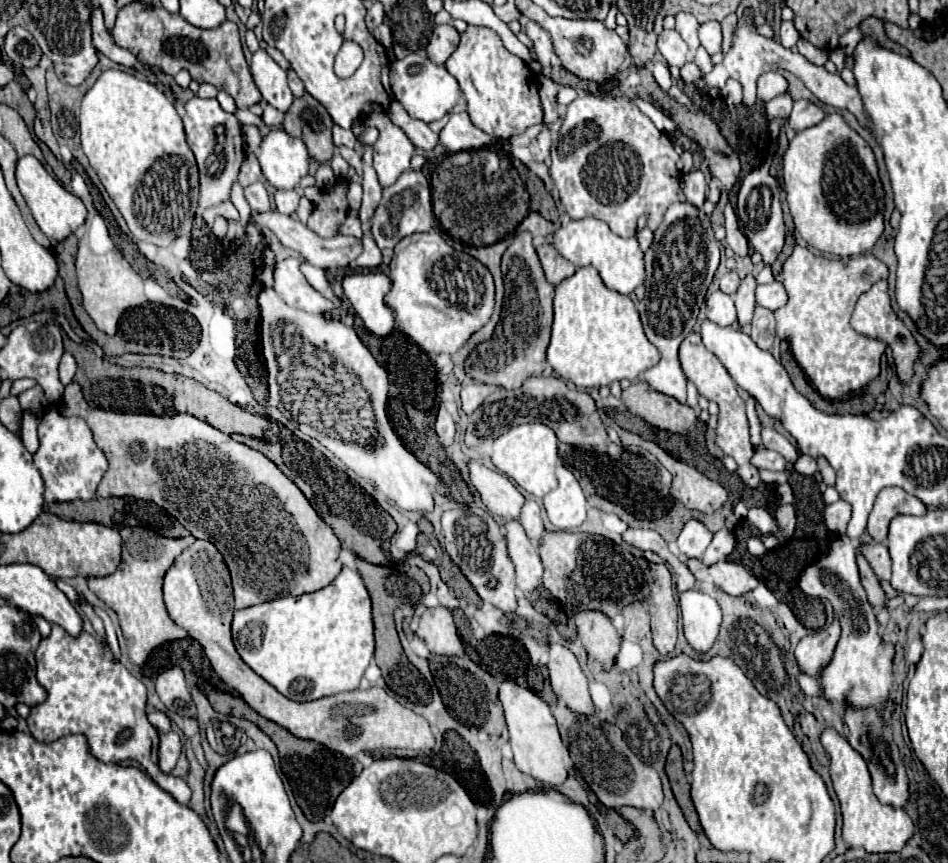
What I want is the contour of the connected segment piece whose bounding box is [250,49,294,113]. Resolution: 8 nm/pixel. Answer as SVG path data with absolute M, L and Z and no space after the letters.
M258 49L252 55L252 63L250 63L250 71L254 77L256 87L262 93L262 99L272 105L274 109L286 113L288 107L292 105L292 93L288 89L286 83L286 71L274 63L264 49Z

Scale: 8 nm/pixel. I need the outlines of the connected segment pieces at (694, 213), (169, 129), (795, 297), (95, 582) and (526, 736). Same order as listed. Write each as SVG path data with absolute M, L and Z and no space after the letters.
M688 201L672 203L664 213L662 223L654 231L652 245L644 253L646 295L642 301L638 301L638 313L648 341L654 343L662 355L658 365L642 373L642 379L658 393L674 397L680 403L686 403L686 375L680 369L678 347L696 323L718 263L720 249L718 241L714 239L712 219L700 207Z
M104 71L88 89L80 107L82 149L106 187L110 199L126 219L134 237L166 247L178 235L190 235L198 203L198 167L184 139L184 125L174 103L150 81L118 71Z
M794 247L794 253L784 263L782 277L784 277L782 283L788 291L788 303L774 311L776 335L790 343L792 355L796 357L798 365L802 367L810 383L816 387L816 391L824 395L824 399L836 401L836 399L842 399L848 391L856 391L864 387L868 381L872 381L880 373L880 359L884 355L886 345L856 333L850 325L850 315L852 315L856 299L862 293L866 293L876 281L888 279L886 263L882 263L874 255L860 255L860 257L852 257L850 261L826 259L826 257L812 255L806 247Z
M124 527L120 529L120 535L122 535L122 561L118 569L108 577L88 577L88 587L90 591L96 593L98 599L102 599L110 609L116 611L124 639L128 643L130 661L142 665L150 655L150 651L160 643L186 637L186 631L178 627L166 611L162 599L162 577L166 569L172 565L172 561L196 539L192 535L168 539L144 527Z
M504 681L500 685L500 703L504 705L506 725L510 733L510 745L514 751L514 765L522 771L532 775L536 781L540 781L544 787L556 787L562 785L568 777L567 761L570 761L569 750L562 745L562 739L558 735L556 719L550 713L550 707L544 699L540 699L534 691L520 687L512 681Z

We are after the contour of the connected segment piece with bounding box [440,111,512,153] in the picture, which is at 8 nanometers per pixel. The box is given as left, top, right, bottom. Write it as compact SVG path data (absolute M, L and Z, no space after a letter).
M464 111L450 115L450 121L440 131L440 143L450 153L468 151L468 149L482 149L482 147L488 147L488 145L498 145L504 151L512 149L504 139L486 135L484 131L480 131L478 127L474 127L472 121L470 121L470 117L468 117L468 113L464 113Z

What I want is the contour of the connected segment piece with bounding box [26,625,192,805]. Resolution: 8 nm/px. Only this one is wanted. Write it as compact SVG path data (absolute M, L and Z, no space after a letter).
M52 625L52 631L46 639L40 641L36 649L36 679L46 689L48 697L44 703L34 705L26 719L30 733L44 743L52 743L70 733L84 733L90 743L90 751L104 763L120 763L126 759L136 759L146 773L168 791L178 803L188 805L192 791L188 783L170 773L162 773L158 767L158 731L146 717L146 687L138 681L122 663L114 661L112 651L106 643L98 643L90 633L80 631L78 637L68 635L60 625Z

